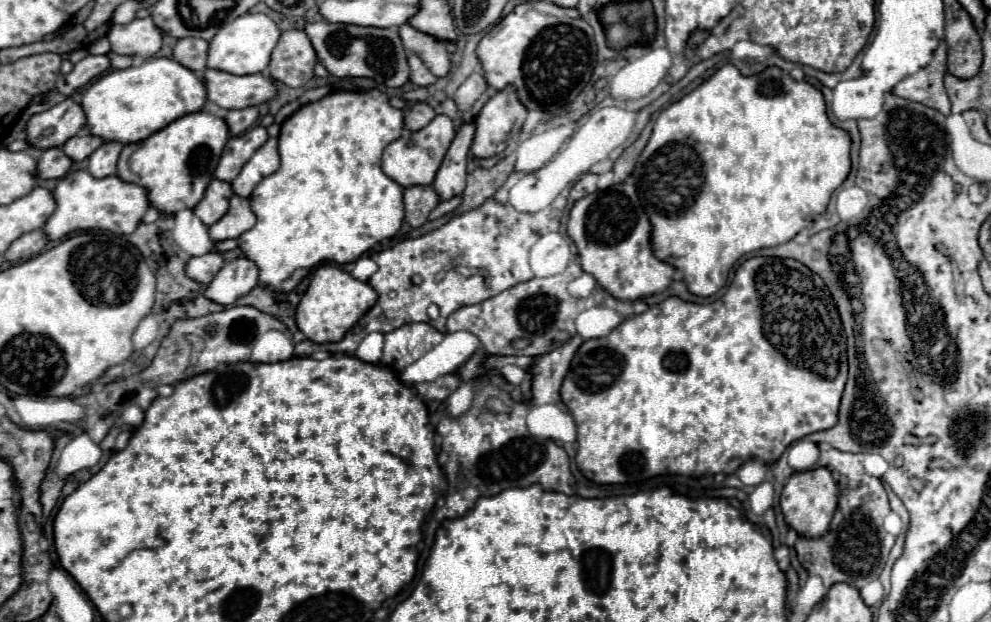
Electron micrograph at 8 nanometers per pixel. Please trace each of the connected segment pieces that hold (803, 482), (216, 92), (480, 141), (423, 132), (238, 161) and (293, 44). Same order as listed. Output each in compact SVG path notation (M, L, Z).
M817 466L813 470L803 470L803 472L791 474L791 478L785 484L783 494L781 494L781 510L785 514L787 524L793 530L797 530L801 536L817 538L827 532L833 512L837 508L837 498L839 498L839 486L837 486L831 470Z
M207 68L203 80L207 86L207 100L225 110L257 106L277 94L271 78L263 74L235 76L229 72Z
M515 86L499 90L487 100L475 120L477 132L471 144L471 152L477 158L495 156L507 144L511 132L521 130L525 118L527 110L519 102Z
M437 114L425 128L417 130L417 132L407 132L403 134L399 140L391 142L385 152L383 152L383 172L393 178L397 184L401 184L403 188L407 186L427 186L433 182L439 166L441 166L441 160L451 144L455 136L455 128L453 128L453 122L451 118L443 116L443 114Z
M255 126L247 130L241 136L233 136L227 140L227 146L223 148L219 166L215 168L215 178L223 182L233 182L237 174L241 172L243 164L253 156L253 152L267 140L267 130L263 126Z
M287 30L281 34L273 54L271 54L271 62L269 62L269 76L285 86L291 86L291 88L299 88L299 86L305 86L311 78L313 78L313 66L317 62L317 56L315 56L315 50L309 42L309 38L305 36L303 30Z

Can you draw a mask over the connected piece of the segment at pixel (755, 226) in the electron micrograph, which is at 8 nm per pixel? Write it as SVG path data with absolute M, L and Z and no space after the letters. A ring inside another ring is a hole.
M725 64L711 78L707 78L703 84L699 84L693 92L685 94L681 100L673 102L669 108L665 108L659 114L659 118L653 126L653 134L651 134L645 150L641 152L641 156L637 160L635 170L633 170L633 178L635 178L635 186L639 192L641 204L643 204L645 212L653 224L651 244L653 244L655 256L659 260L669 262L675 268L683 270L683 280L687 282L687 288L691 294L697 294L697 296L715 294L719 288L725 286L729 270L743 254L749 254L749 252L759 250L759 248L769 248L769 246L779 246L783 242L789 242L799 230L811 226L811 222L817 214L825 212L831 194L845 182L845 178L851 170L849 152L851 152L849 134L831 124L831 120L827 118L823 94L813 84L809 84L805 80L797 82L777 66L769 66L759 74L743 76L737 66Z

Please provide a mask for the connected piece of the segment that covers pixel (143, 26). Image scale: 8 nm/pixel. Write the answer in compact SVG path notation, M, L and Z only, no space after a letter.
M135 18L133 22L119 26L113 24L109 34L111 52L113 54L127 54L127 56L141 56L151 58L163 42L163 32L153 24L152 18Z

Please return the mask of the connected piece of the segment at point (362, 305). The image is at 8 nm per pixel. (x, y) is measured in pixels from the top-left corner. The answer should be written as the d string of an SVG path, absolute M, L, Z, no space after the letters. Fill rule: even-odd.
M321 264L313 274L307 292L297 304L295 322L297 328L313 342L337 342L375 302L377 294L367 282L355 280L349 272L333 264Z

